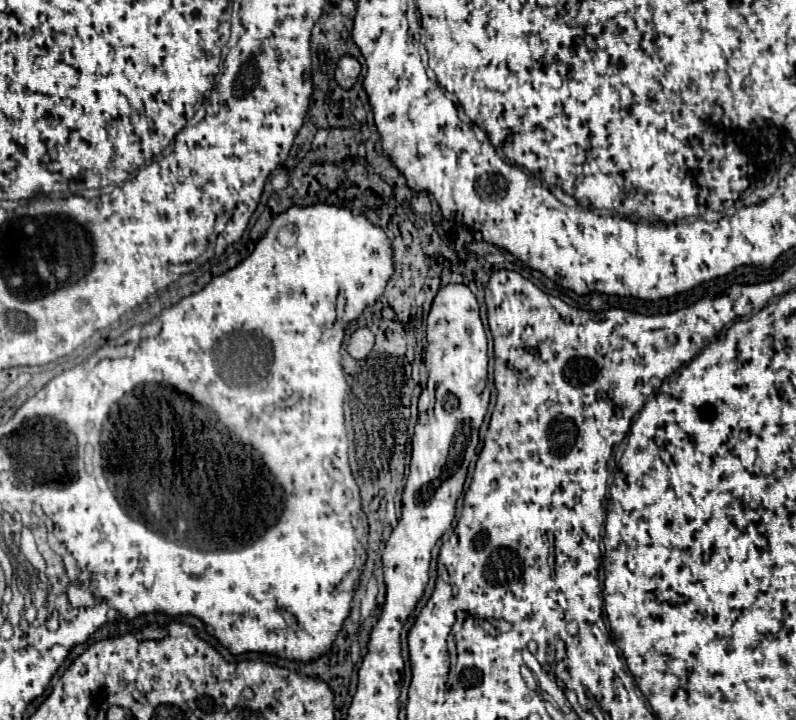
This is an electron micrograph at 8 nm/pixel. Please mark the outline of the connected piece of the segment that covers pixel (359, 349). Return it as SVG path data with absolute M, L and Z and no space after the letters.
M358 328L352 336L350 336L350 342L348 342L348 352L352 358L366 358L368 352L372 350L374 346L374 334L368 330L368 328Z

